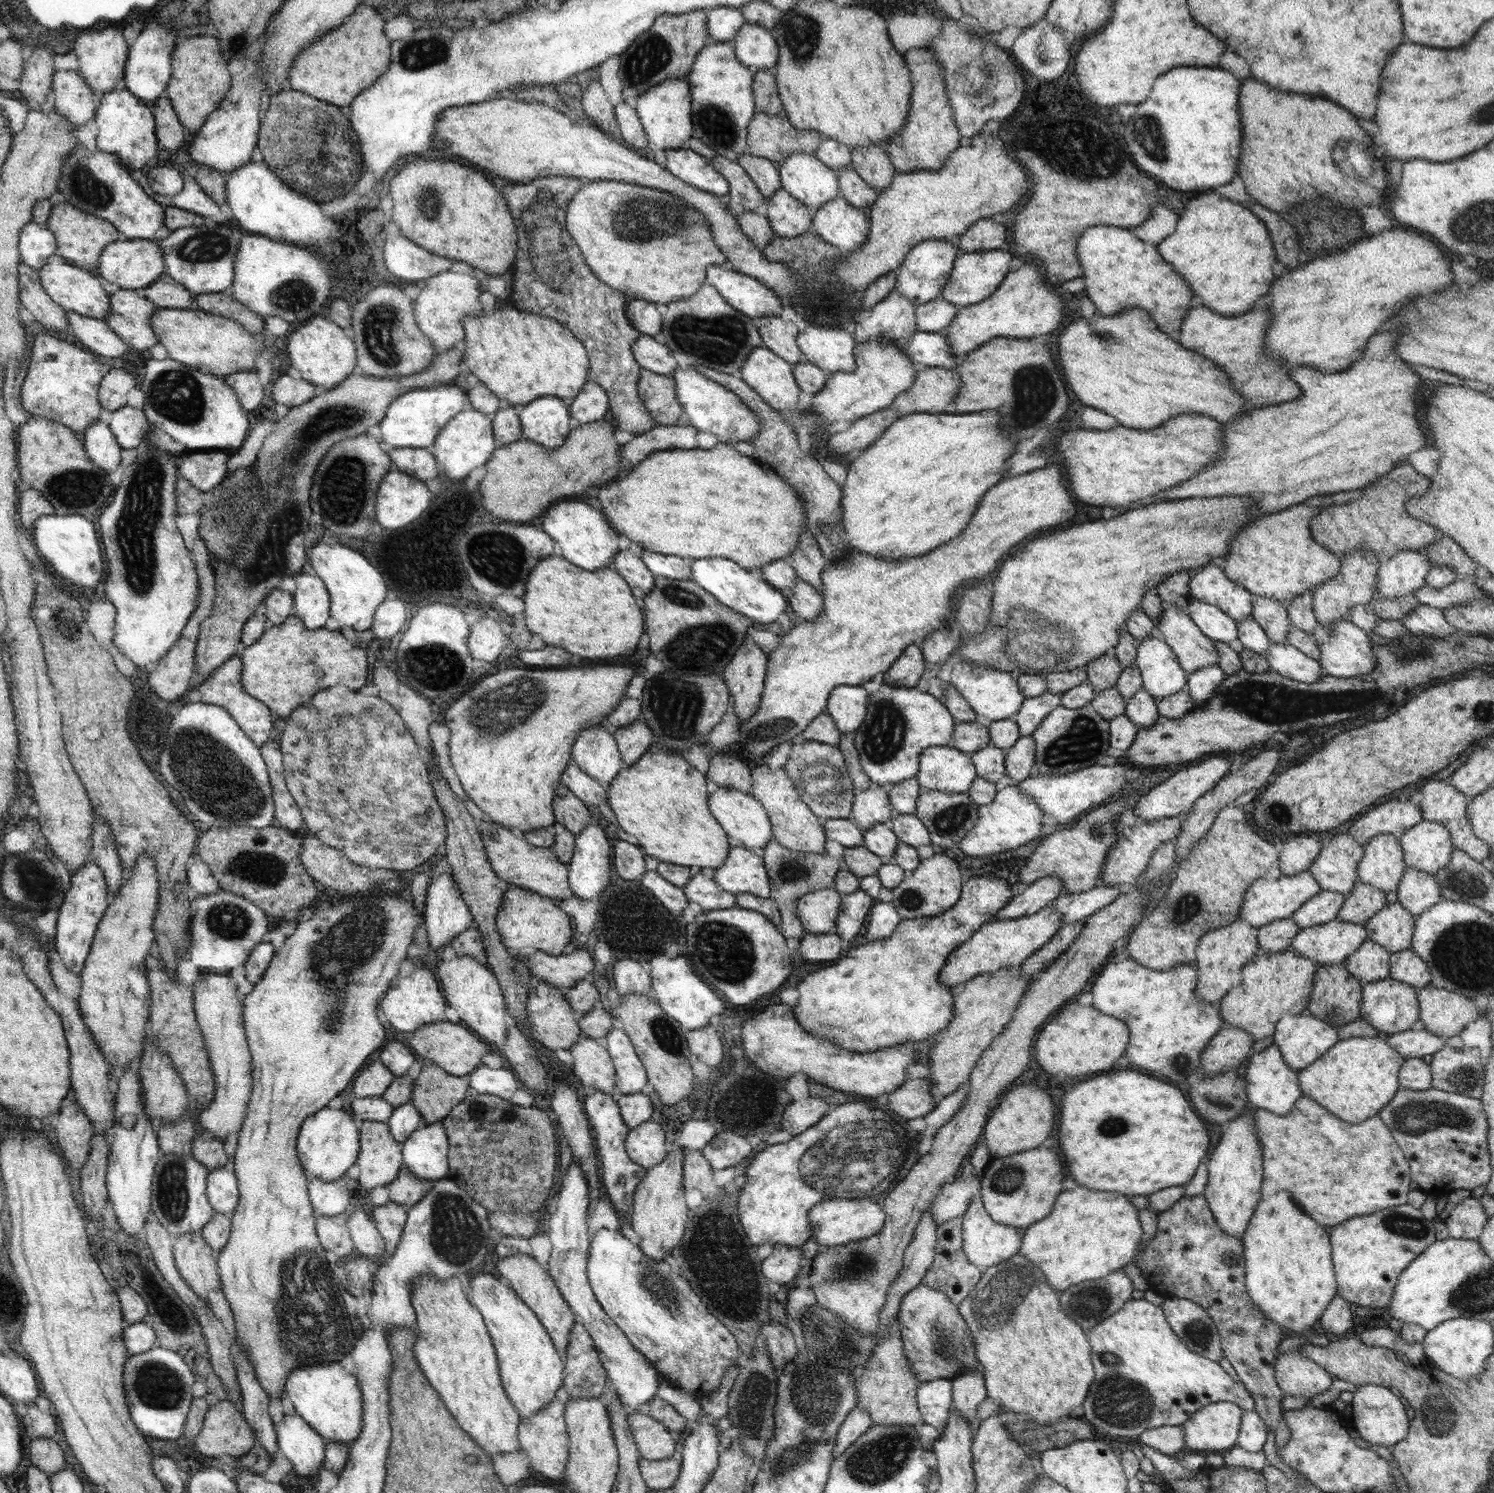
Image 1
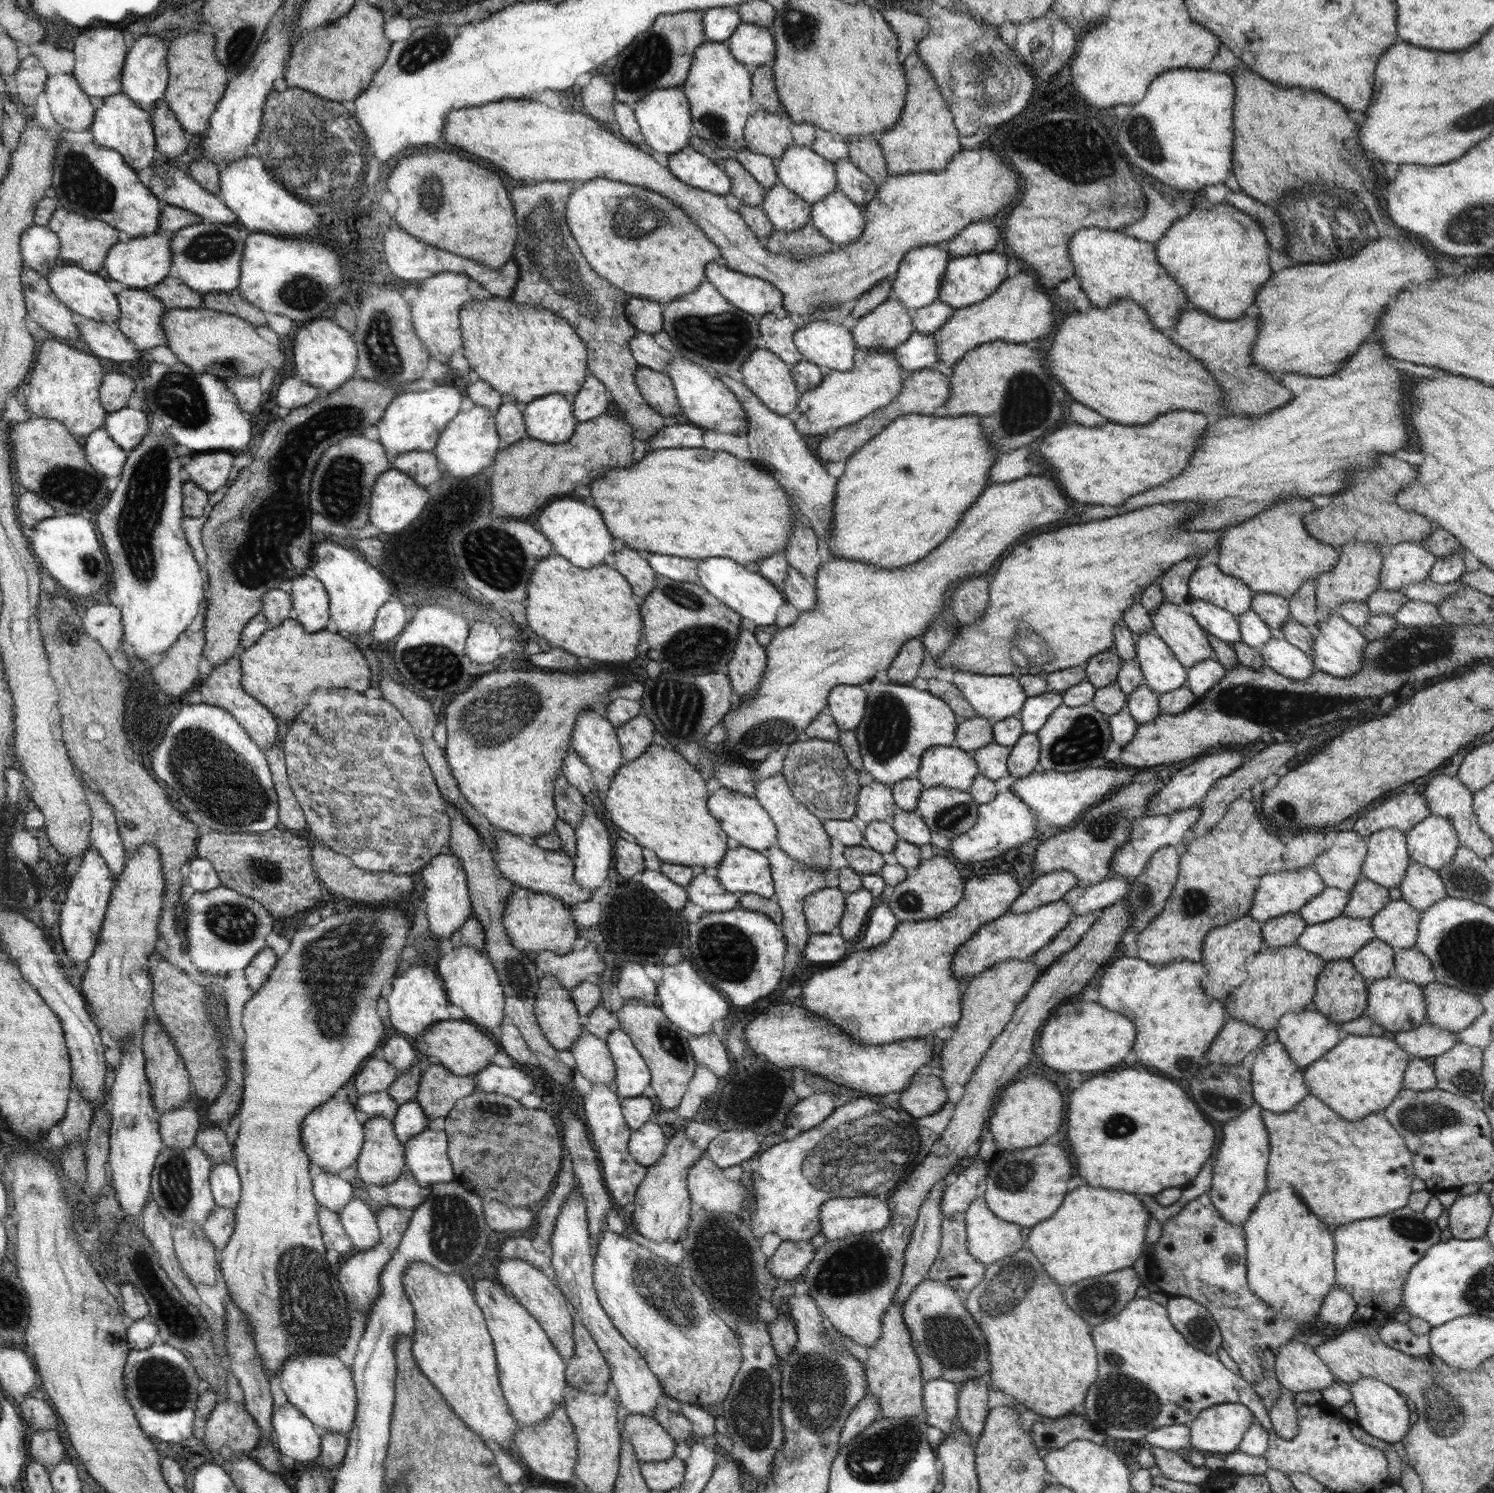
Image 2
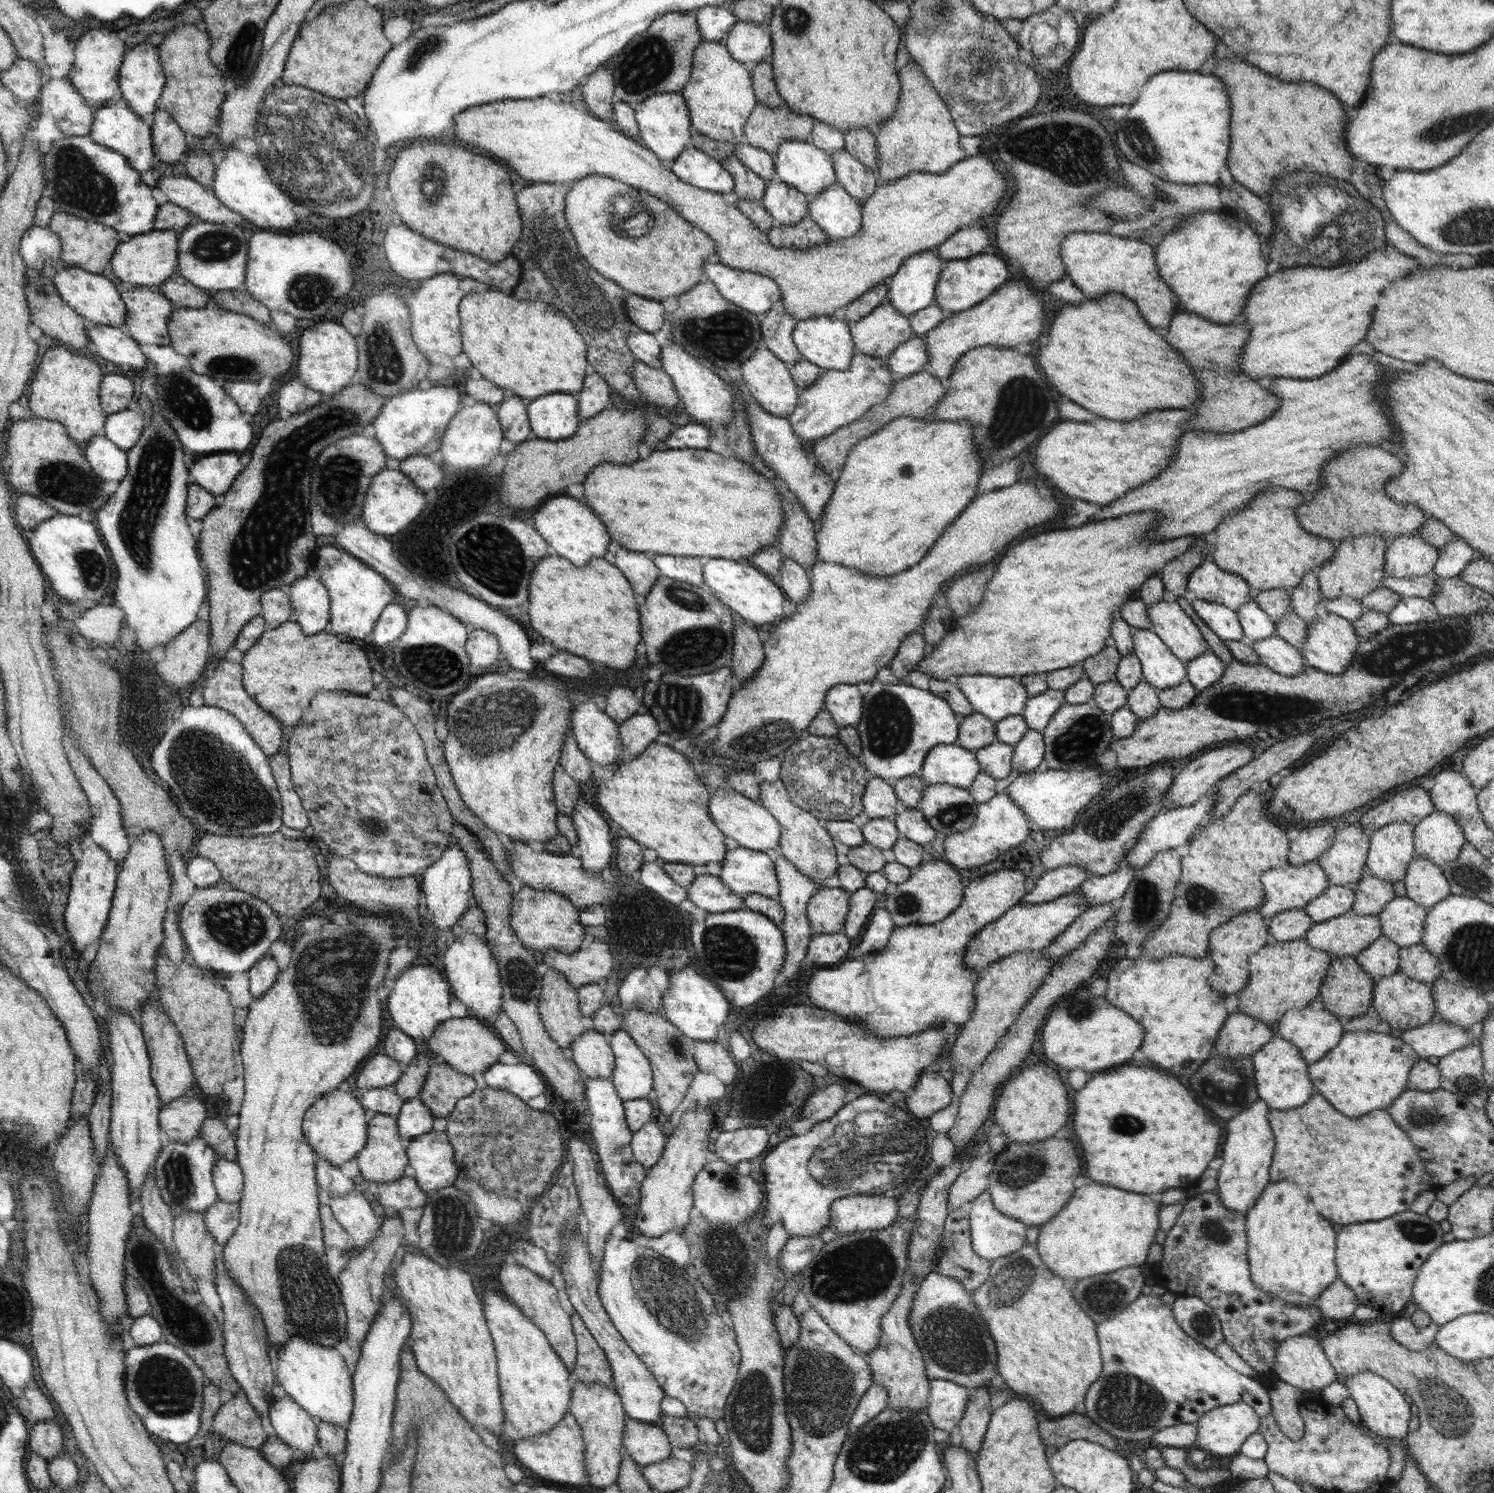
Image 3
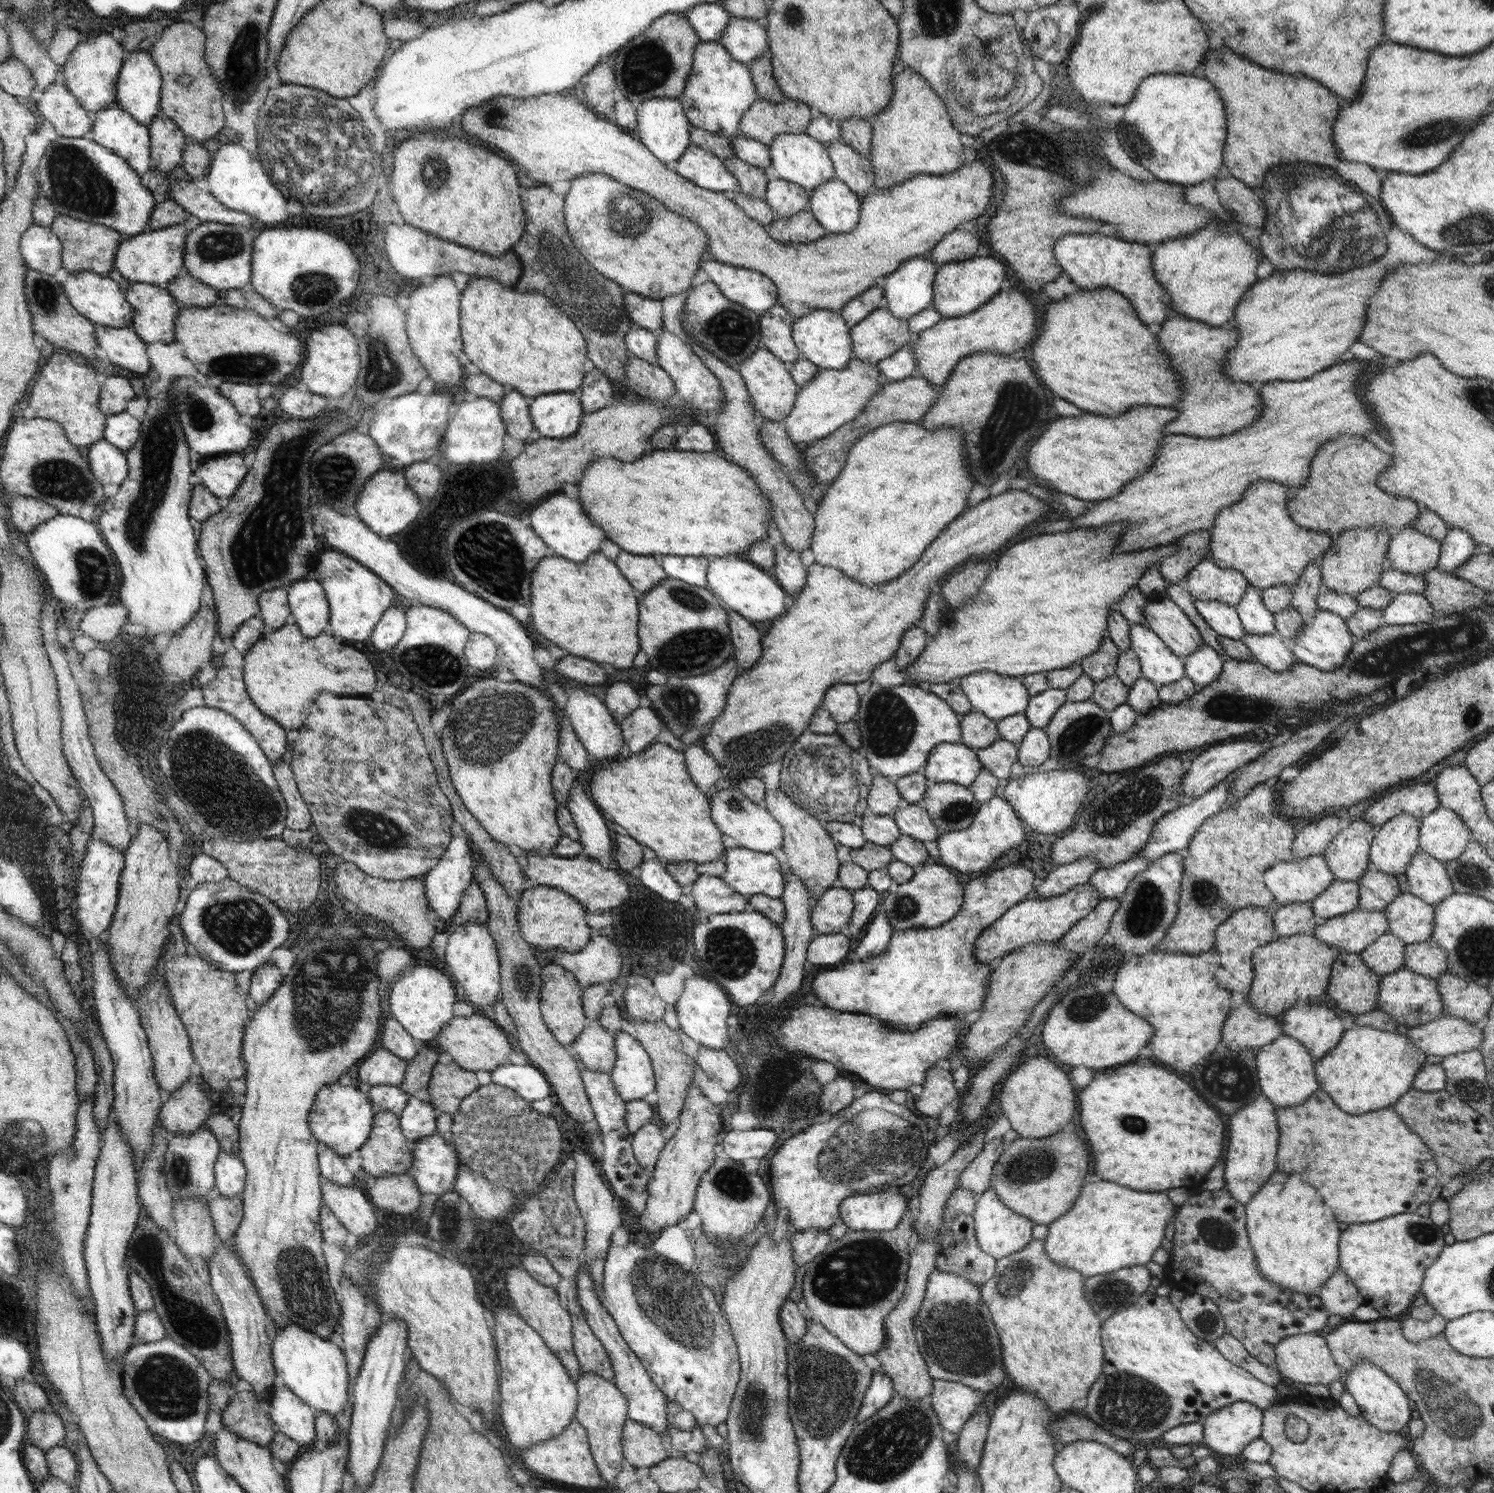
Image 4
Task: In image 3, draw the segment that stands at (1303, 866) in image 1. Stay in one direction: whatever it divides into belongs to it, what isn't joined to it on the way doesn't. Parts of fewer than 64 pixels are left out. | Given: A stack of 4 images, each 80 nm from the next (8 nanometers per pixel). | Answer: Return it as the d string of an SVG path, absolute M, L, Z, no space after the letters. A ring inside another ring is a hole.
M1336 819L1304 827L1290 843L1289 864L1298 866L1317 860L1320 854L1332 846L1339 828L1340 823Z

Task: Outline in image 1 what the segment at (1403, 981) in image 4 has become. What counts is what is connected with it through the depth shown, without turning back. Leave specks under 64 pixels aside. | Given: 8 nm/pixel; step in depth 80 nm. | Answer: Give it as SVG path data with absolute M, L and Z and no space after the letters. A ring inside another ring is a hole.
M1385 978L1376 982L1363 983L1359 1018L1375 1027L1383 1036L1410 1030L1419 1019L1419 1002L1416 988Z

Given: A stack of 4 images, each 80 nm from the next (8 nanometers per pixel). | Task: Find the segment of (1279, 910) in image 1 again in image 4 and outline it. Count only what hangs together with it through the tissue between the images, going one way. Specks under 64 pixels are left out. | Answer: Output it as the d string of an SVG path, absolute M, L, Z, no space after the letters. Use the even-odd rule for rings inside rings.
M1322 854L1308 858L1294 859L1292 862L1277 862L1264 874L1264 884L1273 894L1273 908L1286 906L1291 902L1311 902L1335 881Z

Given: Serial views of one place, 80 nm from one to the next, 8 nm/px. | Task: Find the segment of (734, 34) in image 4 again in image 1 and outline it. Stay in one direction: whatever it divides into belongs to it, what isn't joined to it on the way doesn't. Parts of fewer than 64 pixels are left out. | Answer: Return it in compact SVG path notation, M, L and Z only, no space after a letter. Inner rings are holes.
M747 23L736 33L731 42L735 54L751 71L772 69L778 64L779 43L770 29Z

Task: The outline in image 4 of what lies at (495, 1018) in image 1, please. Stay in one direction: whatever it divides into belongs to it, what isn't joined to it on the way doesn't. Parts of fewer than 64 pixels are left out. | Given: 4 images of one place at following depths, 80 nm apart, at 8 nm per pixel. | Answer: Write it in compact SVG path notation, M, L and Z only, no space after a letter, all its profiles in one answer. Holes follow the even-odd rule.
M487 924L466 925L451 930L446 947L445 969L456 979L460 988L464 989L466 1000L472 1004L474 1010L486 1012L490 1005L494 1005L500 994L500 968L499 948L496 940L488 931Z

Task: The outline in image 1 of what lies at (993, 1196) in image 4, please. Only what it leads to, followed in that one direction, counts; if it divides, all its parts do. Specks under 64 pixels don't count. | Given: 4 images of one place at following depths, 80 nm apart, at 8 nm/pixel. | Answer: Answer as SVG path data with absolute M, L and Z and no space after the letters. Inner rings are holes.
M980 1197L974 1199L968 1205L966 1213L961 1218L963 1251L970 1262L976 1266L980 1266L983 1270L1012 1258L1019 1251L1021 1239L1016 1231L1016 1227L1004 1226L998 1222L994 1222L983 1207Z

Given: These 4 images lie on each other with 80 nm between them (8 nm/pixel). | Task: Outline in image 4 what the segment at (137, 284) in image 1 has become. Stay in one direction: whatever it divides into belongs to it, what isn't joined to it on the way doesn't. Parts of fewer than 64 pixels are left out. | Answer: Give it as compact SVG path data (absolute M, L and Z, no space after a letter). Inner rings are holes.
M174 225L162 229L153 229L148 234L130 237L120 244L115 257L114 269L118 270L126 280L143 282L156 286L166 286L174 280L183 266L186 254L187 227Z

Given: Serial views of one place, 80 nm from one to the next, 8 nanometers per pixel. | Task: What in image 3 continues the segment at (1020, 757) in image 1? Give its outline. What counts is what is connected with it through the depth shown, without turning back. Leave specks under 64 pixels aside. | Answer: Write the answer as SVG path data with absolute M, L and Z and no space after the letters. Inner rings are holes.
M1037 730L1026 731L1026 734L1013 745L1012 768L1019 773L1034 771L1044 758L1045 742L1043 734Z

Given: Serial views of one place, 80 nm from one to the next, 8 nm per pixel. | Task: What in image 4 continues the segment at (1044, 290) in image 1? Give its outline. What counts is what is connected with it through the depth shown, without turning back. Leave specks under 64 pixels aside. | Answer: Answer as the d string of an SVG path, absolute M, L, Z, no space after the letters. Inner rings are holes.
M1007 286L984 306L970 314L959 317L942 317L932 328L918 333L917 341L910 346L917 358L920 374L940 387L953 374L956 363L964 356L977 352L994 351L998 354L1011 355L1018 348L1024 348L1036 334L1036 312L1034 304L1018 290Z

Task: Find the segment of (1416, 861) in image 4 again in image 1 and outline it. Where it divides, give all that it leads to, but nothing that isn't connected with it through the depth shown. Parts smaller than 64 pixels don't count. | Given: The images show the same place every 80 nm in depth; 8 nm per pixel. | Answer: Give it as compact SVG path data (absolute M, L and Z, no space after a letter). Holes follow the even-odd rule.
M1413 868L1404 871L1396 892L1398 902L1416 917L1442 900L1435 875Z

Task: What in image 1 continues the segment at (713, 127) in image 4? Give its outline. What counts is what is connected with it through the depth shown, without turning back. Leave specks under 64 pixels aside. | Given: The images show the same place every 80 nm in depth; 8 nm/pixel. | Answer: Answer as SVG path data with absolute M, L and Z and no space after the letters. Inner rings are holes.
M709 41L695 61L692 74L686 76L691 85L694 136L711 146L716 154L737 162L740 155L750 154L747 128L758 112L754 96L755 72L739 61L731 42Z

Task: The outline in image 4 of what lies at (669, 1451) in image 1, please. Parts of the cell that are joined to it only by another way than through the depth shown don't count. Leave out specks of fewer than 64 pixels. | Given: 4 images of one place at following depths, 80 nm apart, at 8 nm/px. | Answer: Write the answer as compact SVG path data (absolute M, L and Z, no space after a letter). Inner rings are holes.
M630 1418L623 1427L622 1444L624 1458L634 1467L650 1468L668 1458L666 1446L662 1444L662 1436Z

